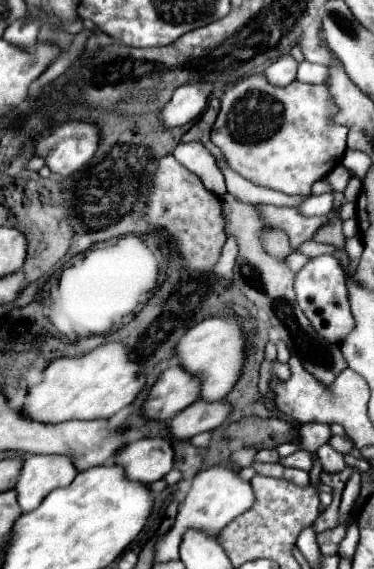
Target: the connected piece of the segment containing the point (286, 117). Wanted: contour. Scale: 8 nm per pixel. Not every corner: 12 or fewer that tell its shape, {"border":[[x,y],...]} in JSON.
{"border":[[230,86],[212,142],[256,186],[310,196],[342,160],[326,86]]}

